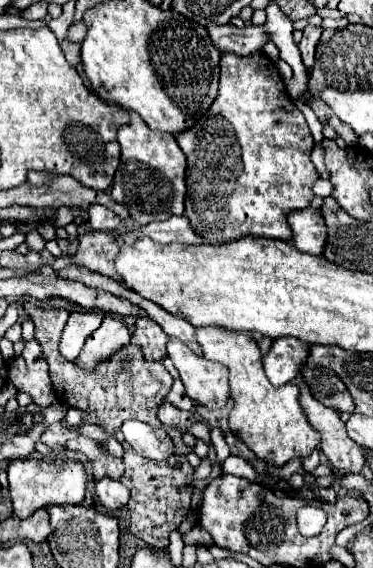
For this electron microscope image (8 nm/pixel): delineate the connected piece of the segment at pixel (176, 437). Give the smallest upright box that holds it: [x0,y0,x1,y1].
[25,303,193,455]

